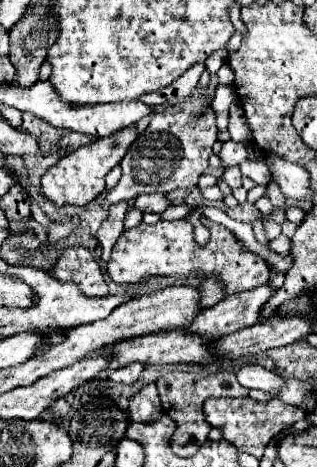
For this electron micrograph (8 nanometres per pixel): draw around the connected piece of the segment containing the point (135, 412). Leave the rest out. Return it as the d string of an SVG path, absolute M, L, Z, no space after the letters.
M149 384L149 386L141 388L129 400L129 418L131 418L131 422L143 422L143 424L147 424L147 422L159 420L161 412L163 412L163 408L161 408L155 384Z

